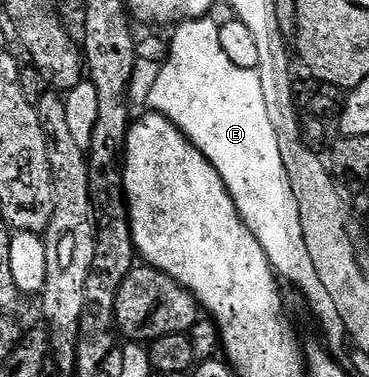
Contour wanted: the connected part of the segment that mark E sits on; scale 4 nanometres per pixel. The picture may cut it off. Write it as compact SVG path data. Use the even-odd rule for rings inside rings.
M211 18L185 20L175 26L172 39L169 40L169 56L161 64L160 71L157 73L148 93L148 103L153 112L158 115L164 115L172 122L172 124L183 133L196 148L206 157L206 161L210 161L210 165L214 165L214 169L218 169L218 177L222 177L222 181L226 185L226 189L230 193L230 197L234 201L234 205L238 209L238 213L242 217L244 224L250 229L250 233L254 233L254 237L258 241L258 245L262 245L262 249L266 253L266 257L270 261L272 270L276 272L281 280L286 279L293 283L300 290L300 295L304 298L304 303L308 306L310 314L316 318L316 327L320 330L319 338L325 347L332 352L333 355L343 356L344 343L348 339L348 330L346 325L342 325L342 316L338 313L337 307L334 306L334 300L330 297L326 284L320 280L318 269L314 269L314 260L310 257L310 252L306 250L306 237L302 237L302 217L298 217L298 201L294 201L294 189L290 189L290 177L286 173L286 165L282 165L282 152L278 150L278 136L274 134L274 125L270 125L270 113L266 110L266 100L263 98L263 88L260 74L257 70L242 69L241 66L235 65L227 56L225 49L222 47L221 33L219 24L210 21Z

